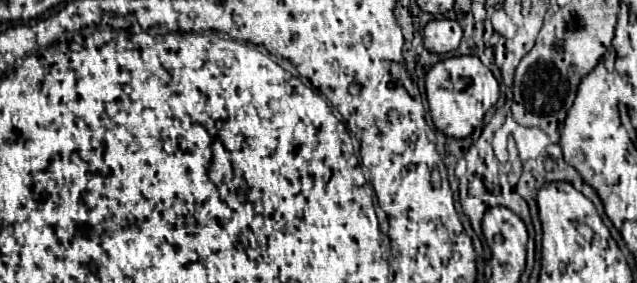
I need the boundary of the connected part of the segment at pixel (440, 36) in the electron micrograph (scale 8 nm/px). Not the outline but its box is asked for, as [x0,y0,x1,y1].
[424,20,462,54]

